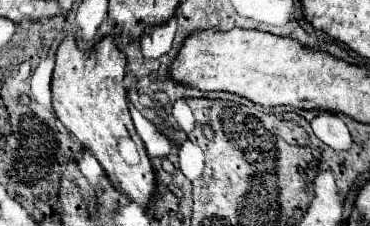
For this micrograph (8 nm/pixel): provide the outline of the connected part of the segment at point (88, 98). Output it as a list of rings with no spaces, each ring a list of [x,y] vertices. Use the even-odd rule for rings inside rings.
[[[65,37],[55,55],[55,69],[51,81],[53,109],[65,129],[81,143],[85,151],[89,151],[99,161],[105,175],[119,183],[121,193],[125,193],[139,207],[149,209],[155,191],[155,175],[129,115],[123,77],[125,55],[115,47],[111,37],[103,37],[101,43],[87,53],[75,47],[73,37]],[[121,139],[133,139],[137,155],[135,161],[127,161],[119,153]]]

